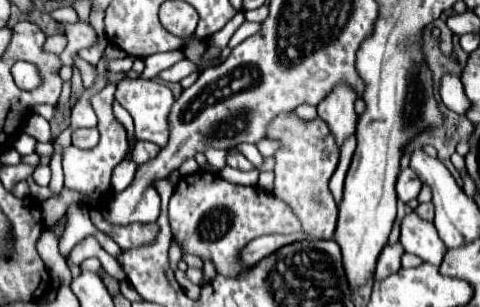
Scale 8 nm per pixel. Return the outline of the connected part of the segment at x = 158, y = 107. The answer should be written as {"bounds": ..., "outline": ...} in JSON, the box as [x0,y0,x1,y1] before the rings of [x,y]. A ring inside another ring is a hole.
{"bounds":[115,78,175,146],"outline":[[[123,78],[117,84],[117,92],[115,92],[115,100],[131,114],[133,122],[135,122],[135,136],[137,140],[147,140],[153,142],[157,146],[165,146],[169,140],[169,126],[167,126],[167,116],[171,112],[171,104],[175,102],[171,90],[155,80],[131,80],[131,78]]]}

